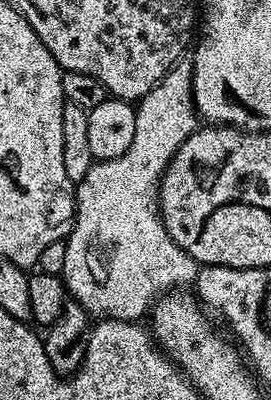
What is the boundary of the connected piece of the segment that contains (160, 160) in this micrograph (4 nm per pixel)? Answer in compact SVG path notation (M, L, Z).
M178 60L164 75L164 79L160 79L160 83L156 83L156 87L152 87L152 91L148 91L148 95L137 102L136 132L128 151L124 151L120 159L95 161L88 175L77 182L74 228L65 238L64 271L60 276L66 285L67 294L78 301L91 318L141 322L159 297L193 286L198 278L198 262L174 242L172 235L168 235L158 212L158 184L162 182L162 172L188 135L192 135L200 125L200 118L194 108L193 66L193 60Z

